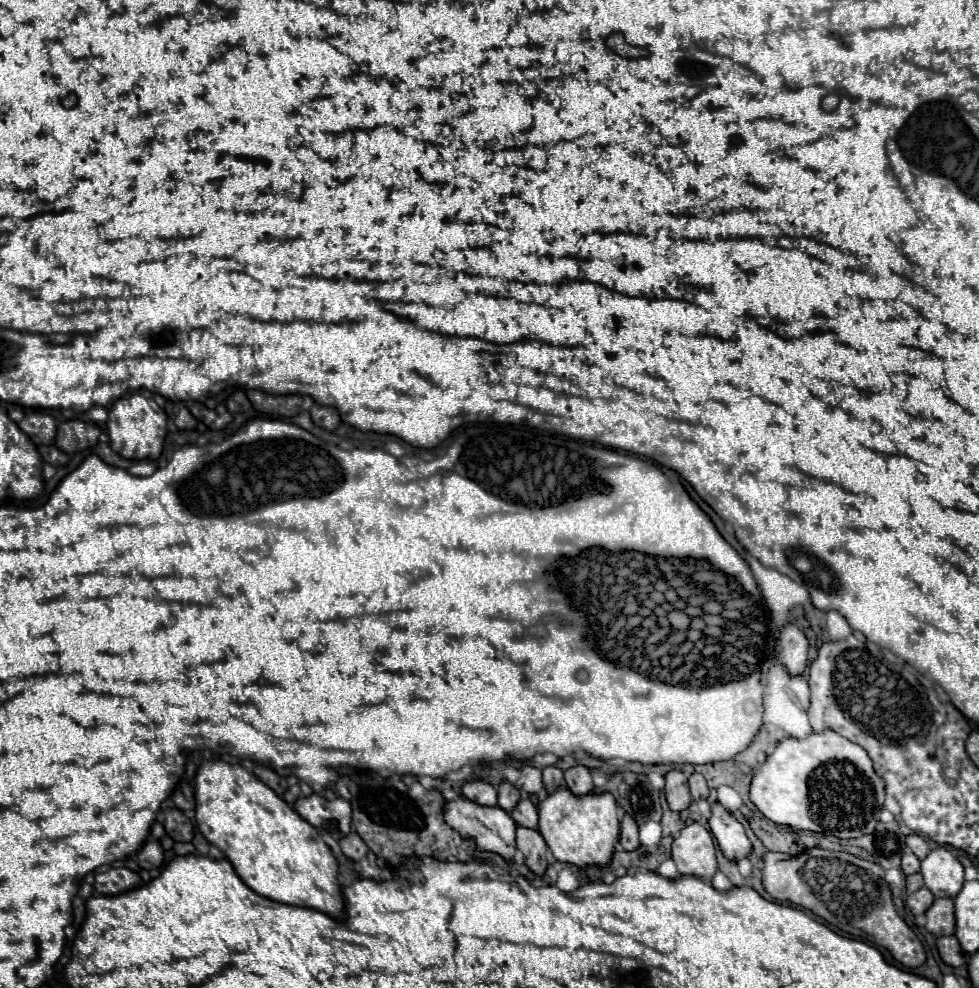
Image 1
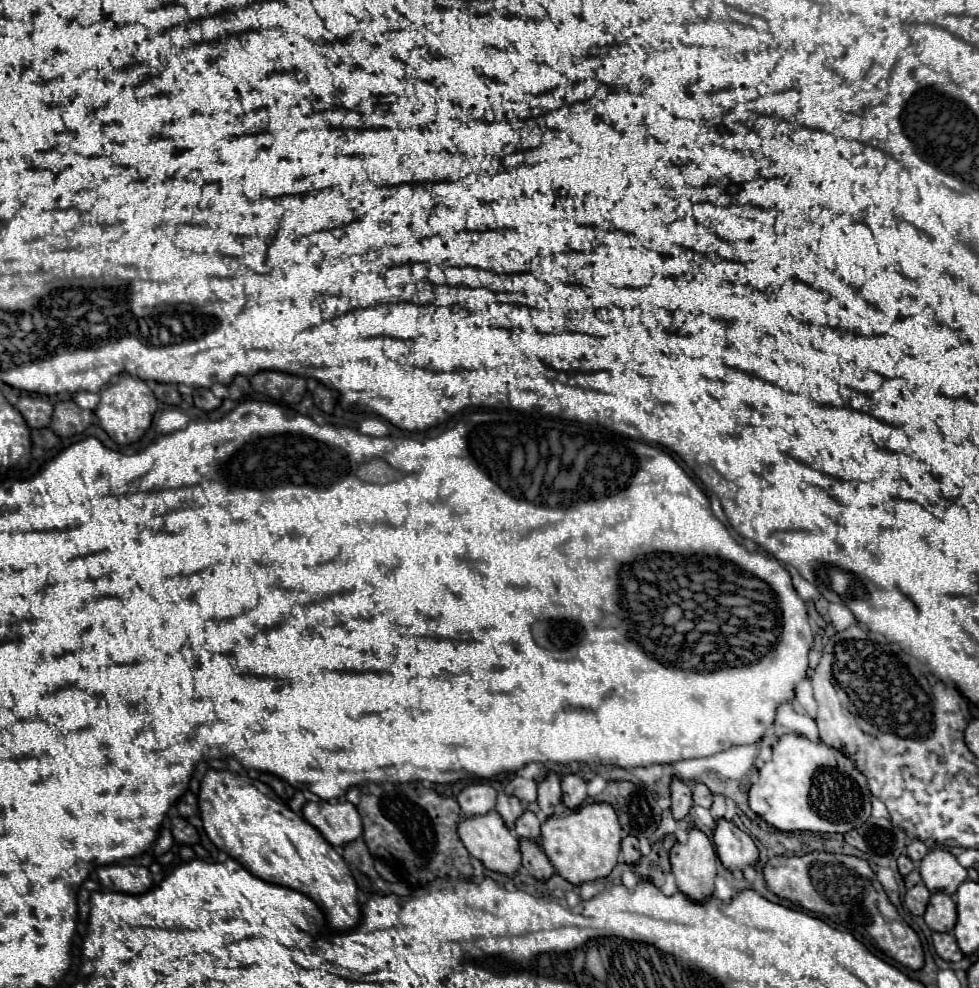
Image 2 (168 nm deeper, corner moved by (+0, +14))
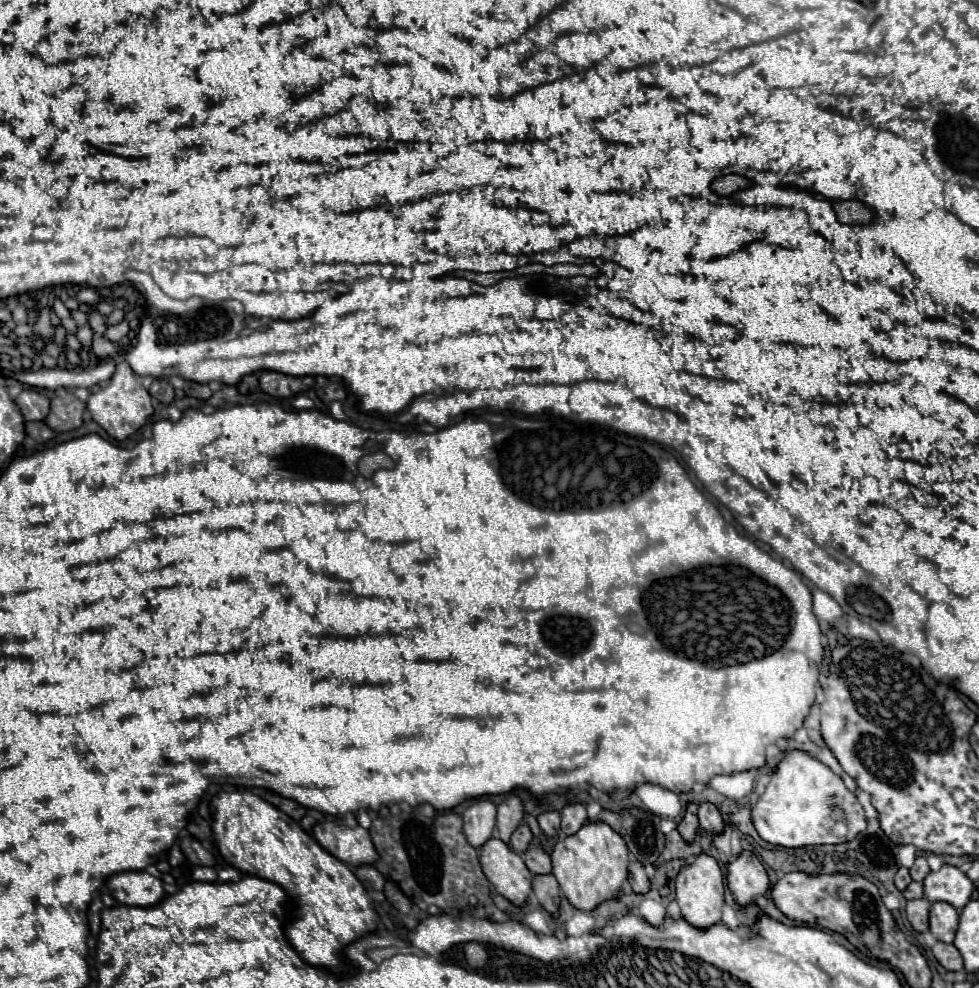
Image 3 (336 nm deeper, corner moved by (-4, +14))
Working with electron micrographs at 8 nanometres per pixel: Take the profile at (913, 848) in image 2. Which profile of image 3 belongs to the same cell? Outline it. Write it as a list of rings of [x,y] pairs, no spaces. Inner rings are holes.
[[[918,856],[916,862],[914,862],[914,866],[910,868],[910,876],[912,876],[912,880],[922,882],[922,880],[926,878],[928,872],[930,872],[930,870],[928,870],[928,862],[926,862],[926,858],[924,858],[924,856]]]

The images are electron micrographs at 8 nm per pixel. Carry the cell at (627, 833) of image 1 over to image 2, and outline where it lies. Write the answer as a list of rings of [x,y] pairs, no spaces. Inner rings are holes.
[[[626,836],[624,840],[622,840],[622,860],[626,862],[626,864],[638,864],[638,860],[640,860],[640,848],[638,848],[638,840],[634,838],[634,836]]]

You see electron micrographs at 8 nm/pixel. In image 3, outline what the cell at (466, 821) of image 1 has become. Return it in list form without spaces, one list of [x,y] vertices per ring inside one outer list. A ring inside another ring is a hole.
[[[490,838],[480,848],[480,866],[498,894],[514,904],[522,904],[528,898],[532,890],[532,874],[522,862],[522,856],[506,842]]]

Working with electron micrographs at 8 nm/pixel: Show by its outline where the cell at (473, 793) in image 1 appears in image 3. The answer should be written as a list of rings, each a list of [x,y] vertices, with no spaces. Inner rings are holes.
[[[480,798],[466,808],[462,818],[464,818],[464,834],[468,842],[474,848],[480,848],[494,834],[496,804],[486,798]]]

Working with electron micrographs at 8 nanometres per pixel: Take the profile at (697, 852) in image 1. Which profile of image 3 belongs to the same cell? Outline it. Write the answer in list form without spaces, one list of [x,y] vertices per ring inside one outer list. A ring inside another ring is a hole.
[[[698,854],[692,864],[682,866],[676,876],[676,900],[682,910],[682,916],[696,928],[708,928],[720,922],[722,902],[724,902],[724,878],[718,862],[710,854]]]

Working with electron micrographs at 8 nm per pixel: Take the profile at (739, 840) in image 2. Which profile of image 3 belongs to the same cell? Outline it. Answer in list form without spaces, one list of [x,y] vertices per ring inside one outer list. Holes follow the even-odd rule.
[[[740,852],[732,862],[728,862],[728,888],[740,904],[754,902],[758,894],[768,890],[768,884],[766,868],[754,852]]]

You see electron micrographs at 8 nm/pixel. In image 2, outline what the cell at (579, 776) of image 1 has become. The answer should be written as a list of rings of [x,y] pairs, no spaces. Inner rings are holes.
[[[574,774],[562,778],[562,804],[568,808],[578,808],[586,800],[588,784]]]

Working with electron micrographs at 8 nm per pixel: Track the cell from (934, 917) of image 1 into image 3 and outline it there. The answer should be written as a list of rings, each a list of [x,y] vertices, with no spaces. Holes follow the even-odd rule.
[[[934,902],[930,908],[930,932],[940,942],[952,942],[958,928],[958,910],[948,902]]]

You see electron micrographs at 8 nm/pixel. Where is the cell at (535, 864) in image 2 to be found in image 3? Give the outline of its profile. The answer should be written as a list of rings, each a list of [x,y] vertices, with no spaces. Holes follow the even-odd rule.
[[[536,874],[532,880],[532,890],[534,890],[536,900],[548,912],[552,912],[552,916],[556,916],[562,894],[560,894],[560,886],[558,886],[558,880],[554,878],[554,874]]]

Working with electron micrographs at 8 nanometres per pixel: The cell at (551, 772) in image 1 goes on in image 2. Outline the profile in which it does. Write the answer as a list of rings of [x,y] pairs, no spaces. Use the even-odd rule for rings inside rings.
[[[548,774],[546,780],[538,786],[538,806],[546,816],[552,816],[556,806],[560,804],[562,790],[560,790],[560,778],[556,774]]]

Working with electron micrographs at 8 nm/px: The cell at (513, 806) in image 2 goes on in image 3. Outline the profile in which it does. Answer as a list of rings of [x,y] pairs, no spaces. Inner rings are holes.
[[[522,822],[522,824],[518,826],[518,830],[514,830],[514,834],[512,834],[512,838],[510,838],[510,846],[512,846],[516,852],[524,852],[524,850],[528,848],[530,840],[532,840],[532,832],[530,832],[528,824]]]

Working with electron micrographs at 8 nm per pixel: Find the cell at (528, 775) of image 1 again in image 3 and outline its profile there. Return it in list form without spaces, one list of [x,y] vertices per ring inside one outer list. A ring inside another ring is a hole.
[[[508,794],[506,800],[498,806],[498,830],[504,842],[510,842],[510,834],[524,818],[524,802],[516,794]]]

